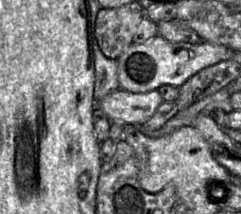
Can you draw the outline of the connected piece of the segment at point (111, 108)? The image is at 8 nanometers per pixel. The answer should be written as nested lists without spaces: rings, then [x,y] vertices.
[[[119,88],[100,100],[97,107],[114,122],[142,125],[163,102],[164,99],[157,89],[132,93]]]

